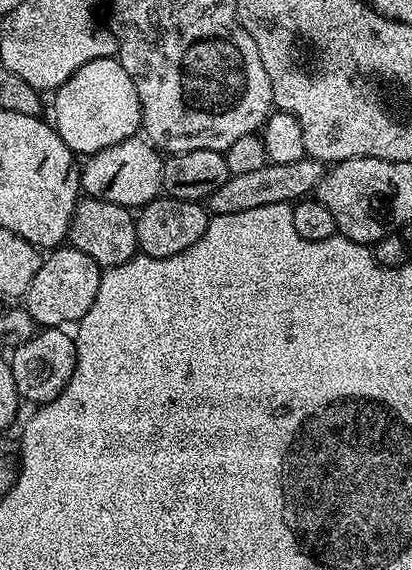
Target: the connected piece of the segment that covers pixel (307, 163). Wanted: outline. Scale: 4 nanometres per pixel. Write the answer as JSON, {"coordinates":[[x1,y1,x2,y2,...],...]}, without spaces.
{"coordinates":[[304,157,288,163,266,162,261,169,252,169,249,173,231,174,205,201,205,206,211,215,224,215,225,213,245,213,245,209,258,207,278,207,291,205,302,201,318,188,325,174,325,164,320,159]]}

